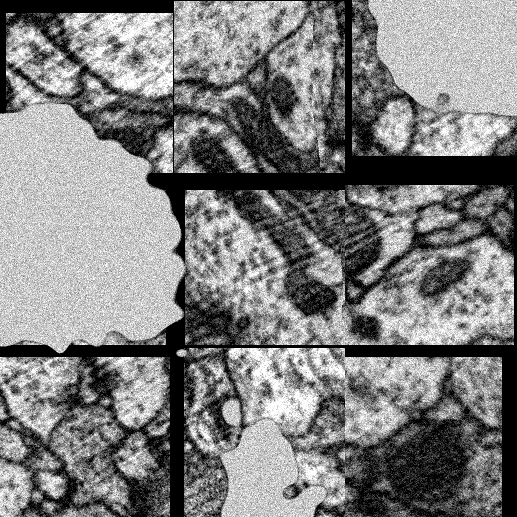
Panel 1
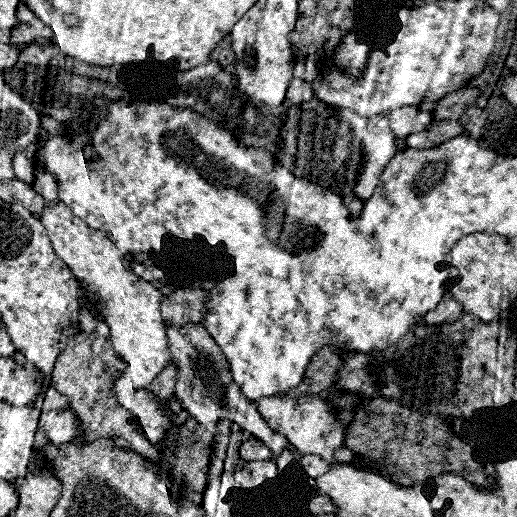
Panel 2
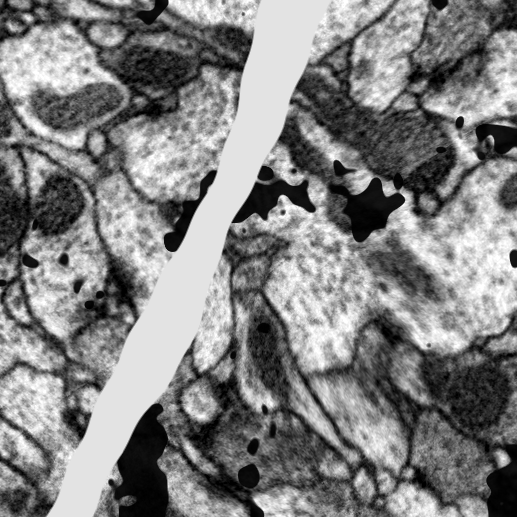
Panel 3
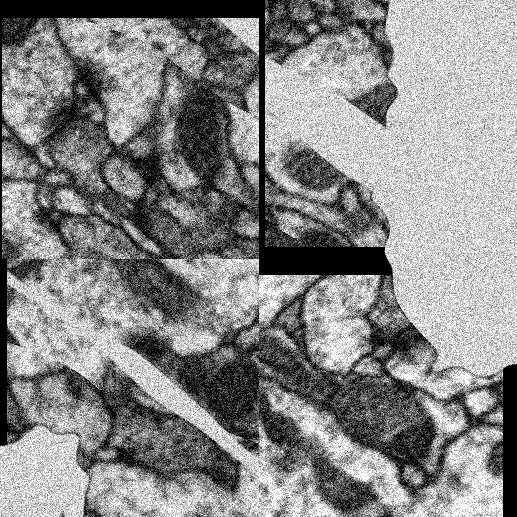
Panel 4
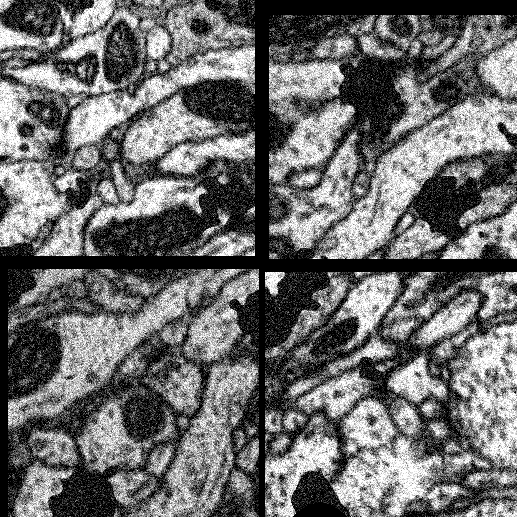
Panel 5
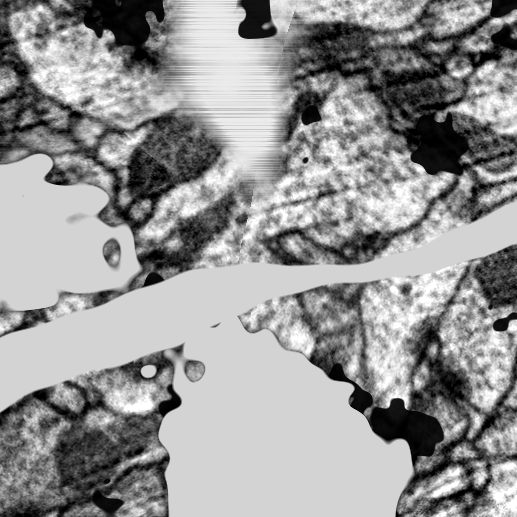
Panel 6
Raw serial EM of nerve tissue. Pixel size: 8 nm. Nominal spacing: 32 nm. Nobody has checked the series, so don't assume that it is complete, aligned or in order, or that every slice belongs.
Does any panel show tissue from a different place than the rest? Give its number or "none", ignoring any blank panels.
5

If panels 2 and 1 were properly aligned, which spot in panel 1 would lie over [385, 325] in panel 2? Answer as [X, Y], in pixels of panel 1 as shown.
[376, 419]

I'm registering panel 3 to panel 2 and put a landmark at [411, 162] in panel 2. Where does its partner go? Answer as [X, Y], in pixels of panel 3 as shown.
[500, 171]

